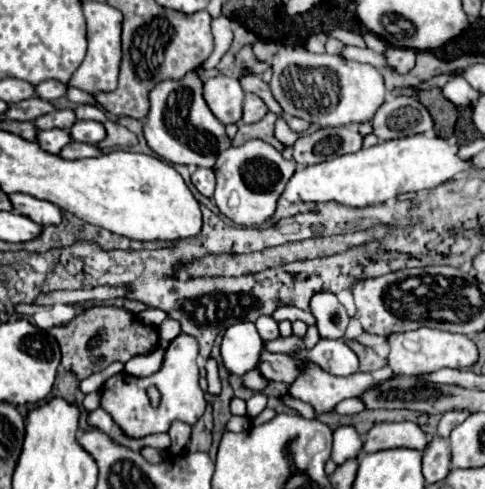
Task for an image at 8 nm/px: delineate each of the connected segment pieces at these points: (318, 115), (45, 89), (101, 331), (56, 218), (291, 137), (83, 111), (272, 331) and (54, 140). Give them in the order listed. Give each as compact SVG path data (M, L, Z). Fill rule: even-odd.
M300 44L282 46L272 56L270 68L270 90L274 100L282 106L284 114L298 116L318 126L344 126L350 122L366 122L386 100L384 78L374 66L350 62L342 56L314 54Z
M46 80L36 86L36 96L44 98L44 100L62 98L62 96L66 96L66 92L68 92L68 86L62 82L56 82L56 80Z
M92 306L74 316L64 326L48 328L48 332L58 340L62 350L62 366L64 370L78 376L78 380L88 378L94 372L104 370L112 362L128 362L132 356L148 354L158 348L158 328L156 326L144 326L136 320L132 312L118 306ZM94 336L100 336L100 342L90 348L90 340Z
M10 194L10 198L12 198L12 206L18 214L28 216L30 220L34 220L40 226L54 226L54 224L62 222L62 210L48 200L32 198L28 194Z
M278 119L275 123L274 127L274 135L284 146L290 146L296 138L298 138L298 134L294 134L290 128L288 128L288 124L286 124L285 120Z
M90 104L76 106L76 118L78 118L78 120L96 120L96 122L106 122L104 110L100 110L98 106L90 106Z
M260 316L256 320L256 328L258 328L258 334L262 340L276 340L280 336L278 334L278 322L272 316Z
M54 128L54 130L40 130L38 132L38 144L40 144L40 148L46 150L46 152L50 152L50 154L60 154L60 150L68 142L72 142L68 130Z

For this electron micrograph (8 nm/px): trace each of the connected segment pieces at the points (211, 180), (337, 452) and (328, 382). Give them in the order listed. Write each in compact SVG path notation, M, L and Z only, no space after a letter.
M196 168L192 172L192 182L194 186L198 188L198 192L202 192L204 196L212 198L214 194L214 184L216 184L216 178L214 178L214 170L210 168Z
M338 426L334 432L334 446L332 446L332 460L336 464L344 464L346 460L358 458L362 452L362 438L354 426Z
M308 362L308 370L290 386L290 394L314 408L316 414L332 412L334 406L344 398L360 396L386 380L376 380L372 374L356 372L348 378L332 376L314 362Z

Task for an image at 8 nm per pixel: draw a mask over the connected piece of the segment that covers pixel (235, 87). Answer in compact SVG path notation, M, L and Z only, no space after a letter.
M216 76L204 82L204 100L222 124L236 124L242 120L242 98L244 92L236 78Z

